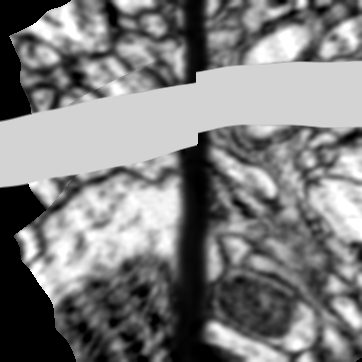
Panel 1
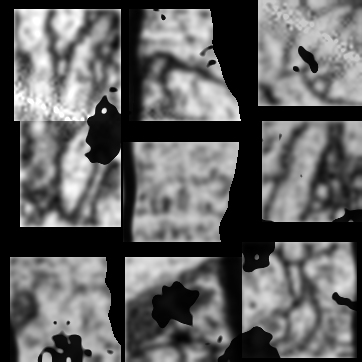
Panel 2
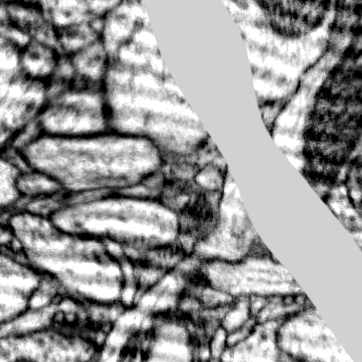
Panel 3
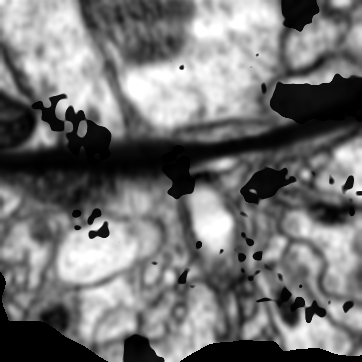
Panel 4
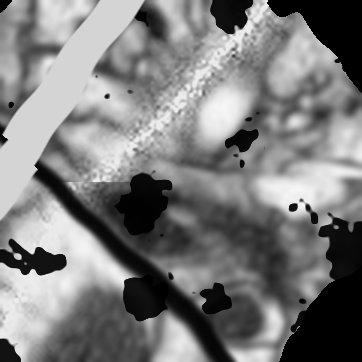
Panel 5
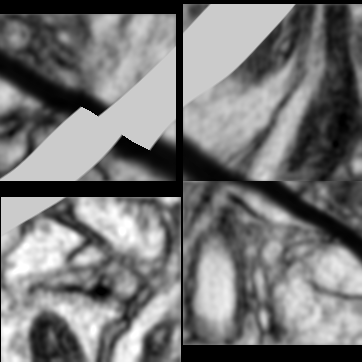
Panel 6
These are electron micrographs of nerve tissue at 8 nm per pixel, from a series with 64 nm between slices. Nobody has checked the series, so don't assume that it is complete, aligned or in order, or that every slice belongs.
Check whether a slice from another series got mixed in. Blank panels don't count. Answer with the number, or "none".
2

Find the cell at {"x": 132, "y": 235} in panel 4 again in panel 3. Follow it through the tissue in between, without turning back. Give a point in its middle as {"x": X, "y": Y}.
{"x": 324, "y": 337}

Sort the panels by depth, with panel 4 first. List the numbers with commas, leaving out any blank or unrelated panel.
4, 5, 1, 6, 3

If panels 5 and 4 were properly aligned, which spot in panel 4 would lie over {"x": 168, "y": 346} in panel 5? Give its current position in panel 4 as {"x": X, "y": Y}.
{"x": 80, "y": 52}

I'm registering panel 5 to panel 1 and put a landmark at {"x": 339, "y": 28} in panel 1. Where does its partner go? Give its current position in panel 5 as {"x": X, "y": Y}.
{"x": 280, "y": 60}

